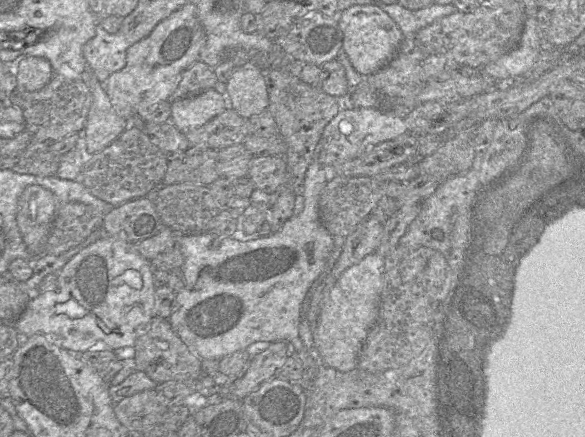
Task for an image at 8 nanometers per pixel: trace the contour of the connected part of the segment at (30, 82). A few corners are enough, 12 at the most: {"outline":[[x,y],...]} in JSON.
{"outline":[[21,57],[17,89],[34,92],[53,77],[50,62]]}

